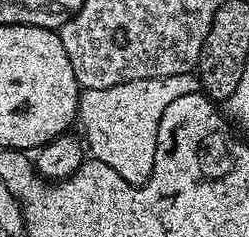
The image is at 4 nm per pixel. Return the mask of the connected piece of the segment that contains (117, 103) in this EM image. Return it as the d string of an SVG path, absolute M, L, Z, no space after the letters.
M195 74L126 81L110 89L83 88L80 92L79 126L84 126L83 142L91 158L102 161L127 183L143 185L156 168L158 121L177 97L201 90Z

